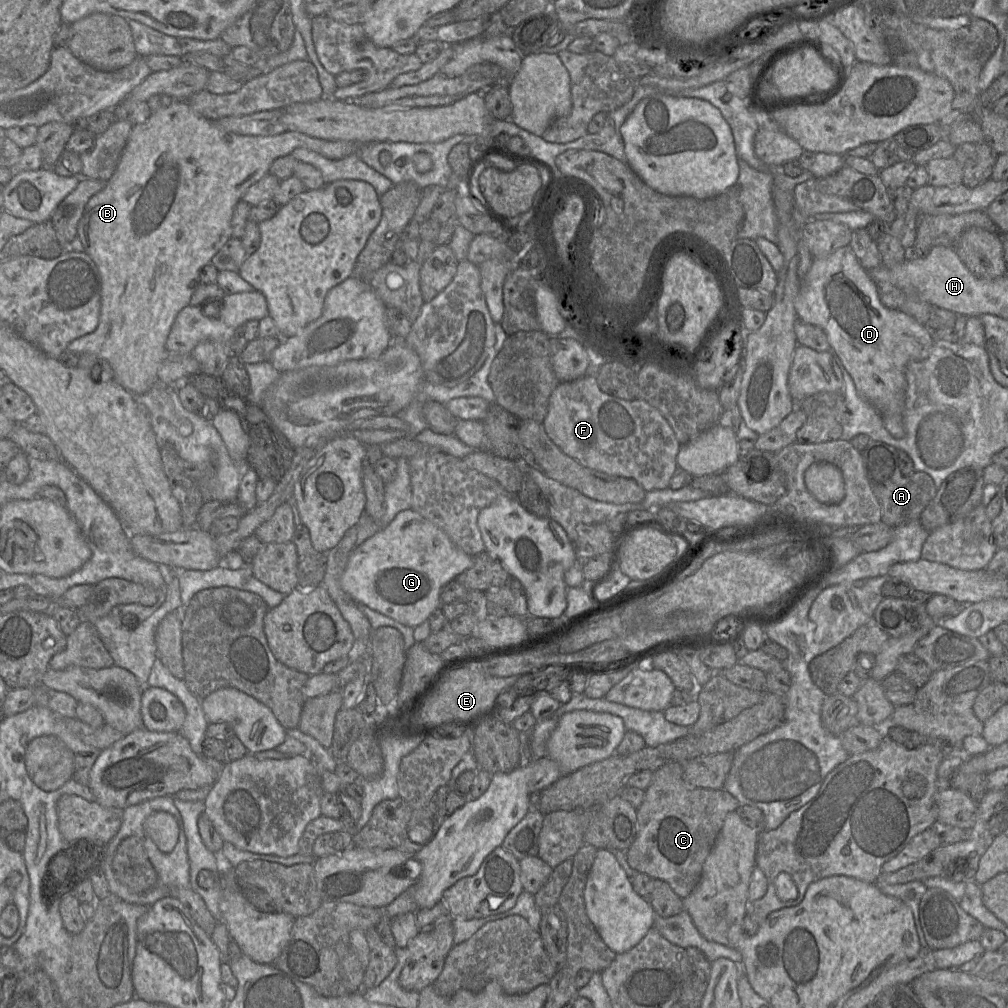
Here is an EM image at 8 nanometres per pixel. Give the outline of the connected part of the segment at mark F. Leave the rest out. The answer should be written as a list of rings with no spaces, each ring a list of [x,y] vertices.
[[[595,374],[560,382],[550,395],[542,424],[549,438],[581,465],[609,475],[634,479],[646,492],[668,488],[677,468],[676,456],[681,444],[659,410],[643,399],[623,400],[604,393],[597,384]]]

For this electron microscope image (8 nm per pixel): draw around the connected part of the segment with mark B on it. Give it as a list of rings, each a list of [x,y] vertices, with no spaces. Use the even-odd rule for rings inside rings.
[[[174,100],[169,106],[153,112],[146,122],[134,125],[114,174],[107,180],[105,188],[89,199],[78,222],[77,236],[81,241],[83,251],[93,260],[101,277],[101,307],[97,328],[92,333],[70,342],[66,351],[75,354],[94,354],[110,364],[114,373],[114,381],[121,387],[135,396],[148,392],[156,383],[160,383],[157,372],[160,365],[170,355],[165,344],[175,318],[184,307],[190,305],[191,296],[197,285],[200,284],[200,270],[211,263],[214,255],[232,237],[233,212],[248,188],[269,174],[269,169],[277,158],[291,155],[297,148],[305,148],[330,160],[341,160],[355,154],[358,147],[359,145],[356,143],[320,140],[295,131],[285,131],[275,136],[236,134],[222,129],[215,122],[199,115],[185,100]]]

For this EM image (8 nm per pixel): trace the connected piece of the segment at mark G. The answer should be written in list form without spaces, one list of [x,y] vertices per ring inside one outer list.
[[[407,509],[399,512],[386,527],[353,550],[340,578],[340,586],[357,604],[364,604],[403,625],[415,628],[441,607],[442,588],[473,564],[474,556],[459,549],[441,528],[413,509]]]

